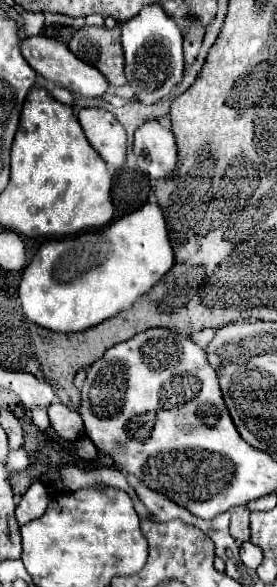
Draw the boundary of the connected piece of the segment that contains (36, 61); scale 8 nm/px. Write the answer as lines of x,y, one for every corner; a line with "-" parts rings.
43,33
27,37
21,45
21,53
27,59
27,63
41,73
45,79
69,89
71,93
79,93
83,97
105,97
105,93
109,91
109,83
103,77
103,73
99,73
99,69
83,63
81,59
77,59
69,47
65,43
54,38
47,37

